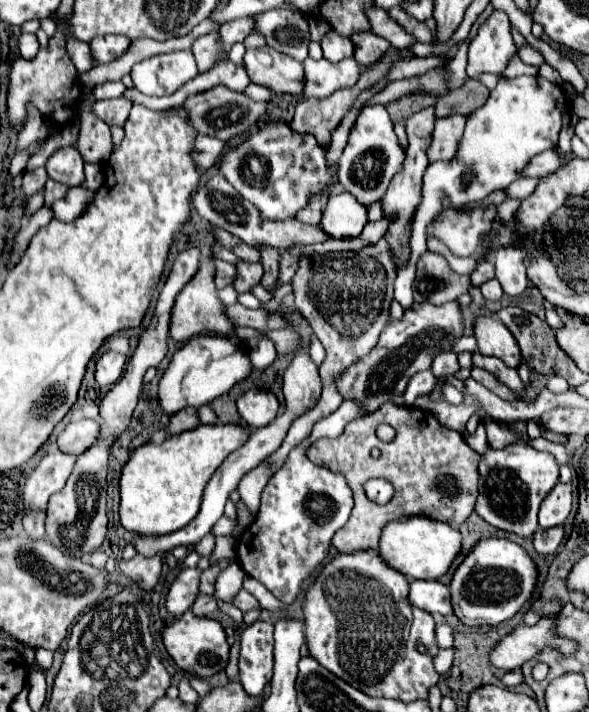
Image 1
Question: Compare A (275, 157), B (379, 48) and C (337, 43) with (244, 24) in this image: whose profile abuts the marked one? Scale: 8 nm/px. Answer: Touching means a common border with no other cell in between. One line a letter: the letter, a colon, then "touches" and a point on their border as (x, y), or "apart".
A: apart
B: apart
C: apart

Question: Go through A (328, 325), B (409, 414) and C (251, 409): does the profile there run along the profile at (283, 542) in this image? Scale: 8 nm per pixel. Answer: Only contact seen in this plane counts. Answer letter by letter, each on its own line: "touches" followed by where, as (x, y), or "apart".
A: touches (288, 453)
B: touches (335, 471)
C: apart

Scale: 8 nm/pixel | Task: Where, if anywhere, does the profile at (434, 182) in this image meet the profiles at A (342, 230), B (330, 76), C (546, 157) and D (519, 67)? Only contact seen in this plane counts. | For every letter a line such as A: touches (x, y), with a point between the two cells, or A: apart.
A: apart
B: apart
C: touches (533, 156)
D: touches (519, 75)

